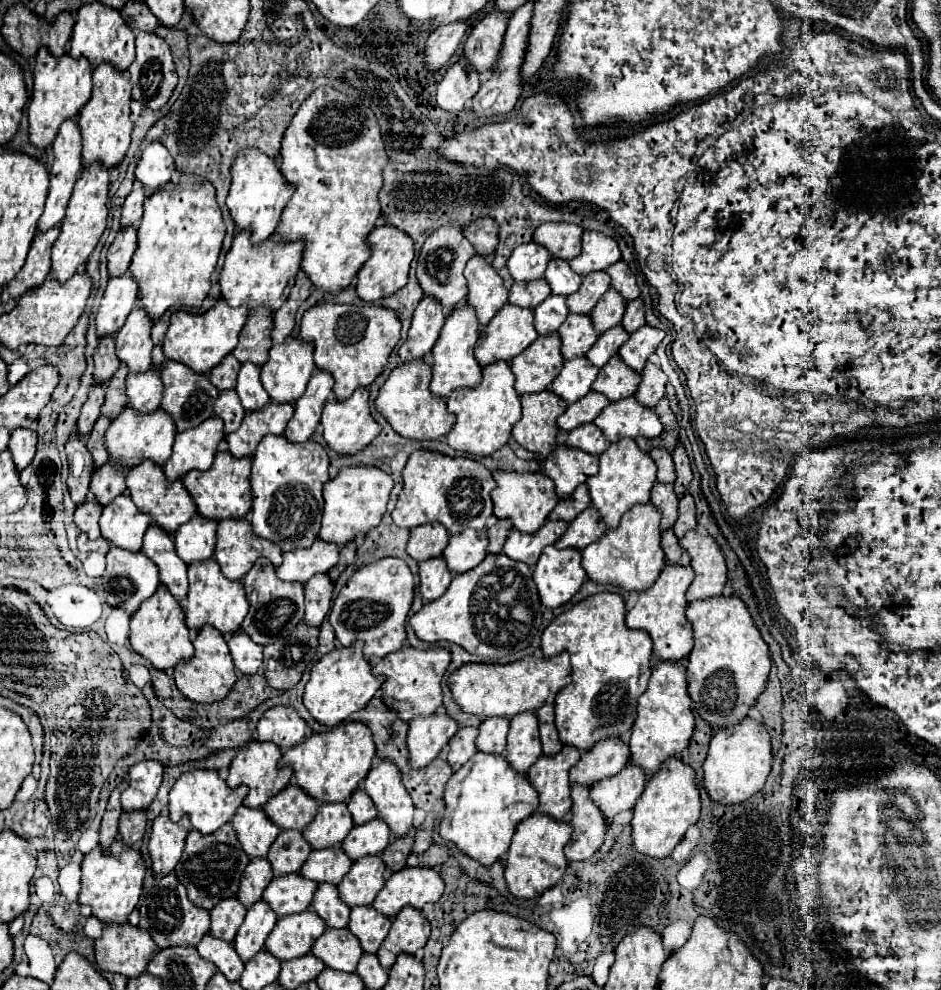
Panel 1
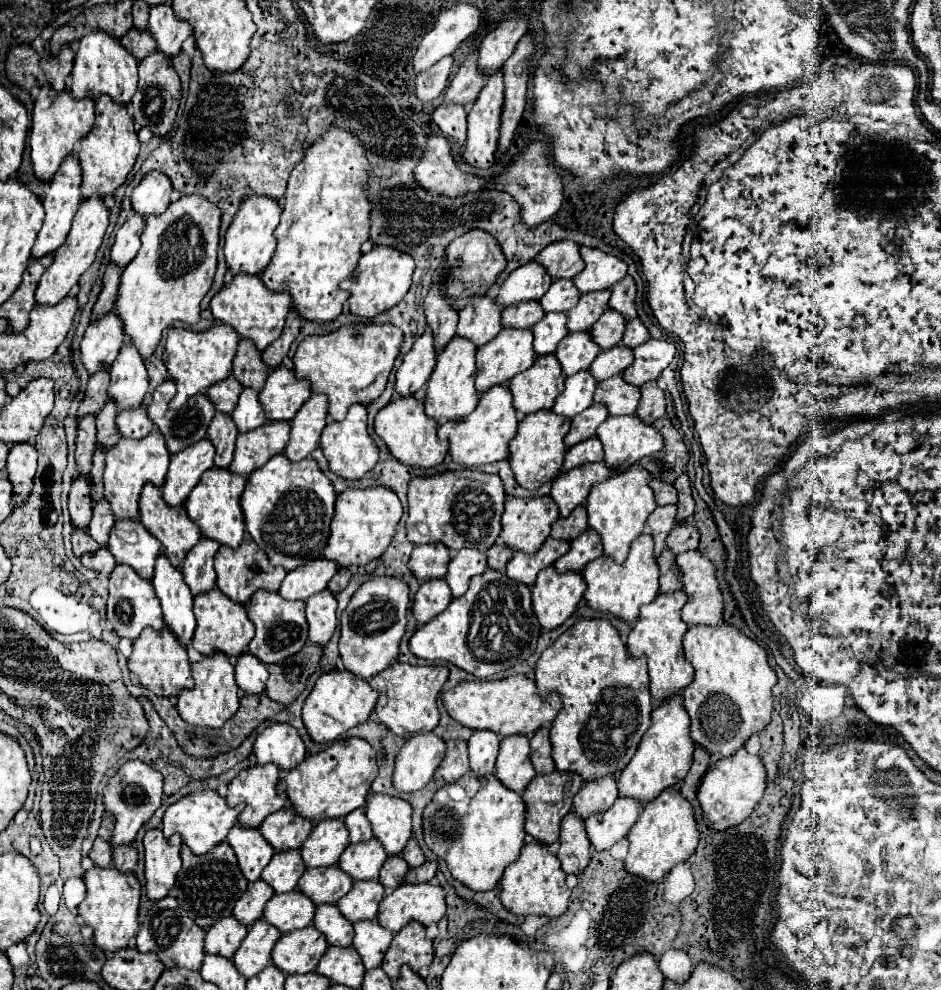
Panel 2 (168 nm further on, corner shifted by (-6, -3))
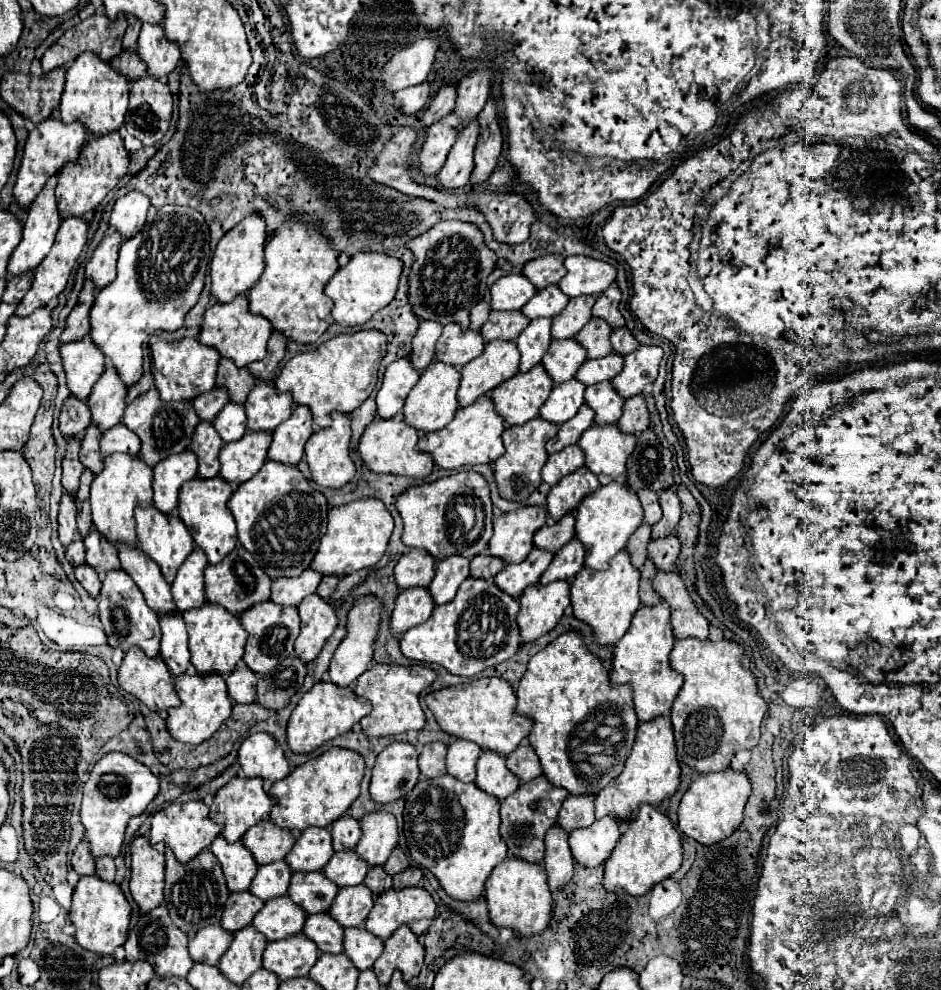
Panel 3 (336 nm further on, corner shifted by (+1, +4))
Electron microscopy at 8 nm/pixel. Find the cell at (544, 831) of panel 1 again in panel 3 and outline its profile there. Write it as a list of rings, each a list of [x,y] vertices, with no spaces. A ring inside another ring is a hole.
[[[506,857],[488,877],[484,897],[488,901],[492,923],[498,927],[512,927],[520,935],[542,933],[552,919],[554,897],[548,887],[548,875],[542,863],[522,861],[520,857]]]

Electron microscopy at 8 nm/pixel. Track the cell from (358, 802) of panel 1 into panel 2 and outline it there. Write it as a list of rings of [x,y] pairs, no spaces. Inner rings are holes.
[[[359,808],[355,812],[351,812],[345,820],[345,826],[349,830],[349,842],[351,844],[359,844],[359,842],[365,842],[365,840],[371,840],[373,834],[371,834],[371,824],[365,816],[365,812]]]

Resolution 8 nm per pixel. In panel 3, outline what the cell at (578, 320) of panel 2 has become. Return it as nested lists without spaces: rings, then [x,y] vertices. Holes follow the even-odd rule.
[[[574,297],[566,305],[566,309],[554,317],[552,337],[554,339],[574,337],[590,321],[594,303],[596,303],[596,297]]]

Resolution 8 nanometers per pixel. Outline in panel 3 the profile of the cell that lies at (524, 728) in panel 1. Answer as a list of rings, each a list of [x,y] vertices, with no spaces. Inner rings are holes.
[[[482,751],[478,765],[476,765],[476,785],[486,793],[492,793],[498,799],[508,797],[520,785],[520,779],[508,771],[506,757],[492,751]]]

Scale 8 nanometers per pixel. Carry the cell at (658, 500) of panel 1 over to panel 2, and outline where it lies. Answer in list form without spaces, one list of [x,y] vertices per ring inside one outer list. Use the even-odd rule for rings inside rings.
[[[661,506],[647,520],[647,532],[653,536],[655,542],[655,556],[665,550],[665,538],[675,526],[675,512],[677,506]]]

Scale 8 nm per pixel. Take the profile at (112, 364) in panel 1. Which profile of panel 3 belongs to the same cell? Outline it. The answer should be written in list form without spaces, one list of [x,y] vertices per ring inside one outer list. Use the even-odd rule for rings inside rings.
[[[70,395],[60,411],[60,431],[64,433],[66,439],[84,433],[84,429],[92,423],[92,415],[88,409],[86,399],[78,399]]]

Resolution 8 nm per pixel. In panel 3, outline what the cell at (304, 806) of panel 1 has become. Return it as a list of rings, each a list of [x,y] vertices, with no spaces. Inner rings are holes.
[[[270,819],[260,821],[242,837],[244,845],[252,851],[258,865],[266,865],[270,861],[280,861],[292,849],[296,837],[290,829],[280,829],[272,825]]]

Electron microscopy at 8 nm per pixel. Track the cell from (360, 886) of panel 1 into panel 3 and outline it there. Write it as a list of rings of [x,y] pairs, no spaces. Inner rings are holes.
[[[364,883],[356,887],[342,887],[334,897],[330,915],[342,927],[358,927],[366,921],[372,905],[374,905],[372,891]]]

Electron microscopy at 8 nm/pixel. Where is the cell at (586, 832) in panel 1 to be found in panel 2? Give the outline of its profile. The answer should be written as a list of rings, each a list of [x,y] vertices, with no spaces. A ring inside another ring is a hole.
[[[569,812],[565,818],[563,818],[563,824],[561,824],[561,836],[559,836],[559,852],[557,852],[557,858],[561,862],[561,868],[565,874],[581,874],[589,860],[591,860],[591,844],[589,844],[589,838],[587,838],[587,832],[585,832],[585,822],[581,818],[577,818],[573,812]]]

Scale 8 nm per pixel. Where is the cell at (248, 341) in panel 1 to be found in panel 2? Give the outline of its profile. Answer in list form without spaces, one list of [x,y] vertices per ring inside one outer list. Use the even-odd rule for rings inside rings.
[[[239,340],[237,354],[233,360],[233,376],[243,388],[253,388],[255,392],[265,386],[269,368],[263,366],[261,352],[251,344],[251,340]]]

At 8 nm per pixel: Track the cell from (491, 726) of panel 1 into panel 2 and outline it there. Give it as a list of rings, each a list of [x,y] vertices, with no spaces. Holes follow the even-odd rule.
[[[473,732],[473,736],[467,740],[469,748],[469,768],[475,776],[483,778],[495,772],[495,756],[499,752],[501,736],[495,736],[495,732]]]

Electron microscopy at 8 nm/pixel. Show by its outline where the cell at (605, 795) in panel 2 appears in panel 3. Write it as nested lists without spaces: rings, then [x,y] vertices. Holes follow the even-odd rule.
[[[570,795],[564,799],[558,825],[566,831],[594,823],[594,795]]]

